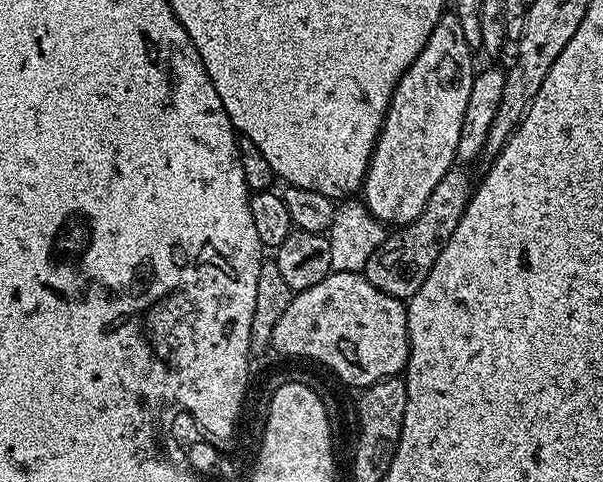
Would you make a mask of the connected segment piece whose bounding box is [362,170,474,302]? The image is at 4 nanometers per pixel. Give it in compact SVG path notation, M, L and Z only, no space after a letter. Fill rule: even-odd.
M467 171L446 173L442 182L434 186L434 194L430 194L430 202L422 214L418 214L414 222L389 231L382 244L371 254L362 274L374 287L382 290L382 294L390 294L396 300L406 302L418 290L418 286L426 282L426 274L430 274L438 254L442 254L446 242L450 242L450 234L458 230L458 222L473 194L474 180L464 172Z

